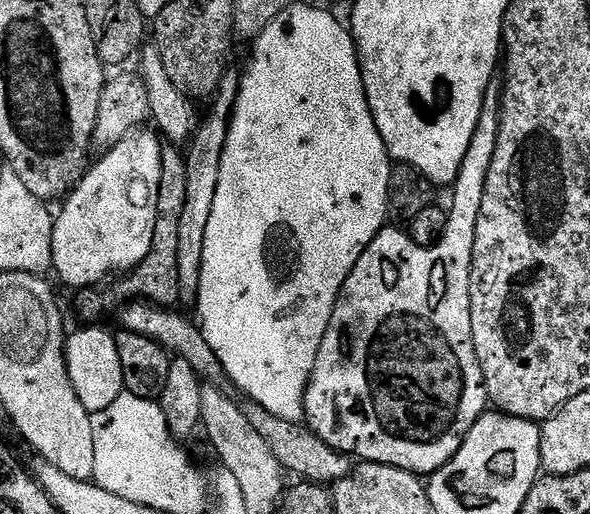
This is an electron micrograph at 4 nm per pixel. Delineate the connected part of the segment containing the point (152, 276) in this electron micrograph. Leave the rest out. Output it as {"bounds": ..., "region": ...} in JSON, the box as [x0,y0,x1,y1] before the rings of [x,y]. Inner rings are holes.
{"bounds":[119,143,186,307],"region":[[[167,143],[163,145],[163,166],[161,167],[161,187],[159,188],[159,214],[153,227],[153,243],[149,255],[137,266],[130,270],[127,282],[120,287],[119,293],[127,299],[138,299],[160,307],[175,307],[180,304],[179,280],[177,279],[177,231],[181,224],[181,207],[185,207],[185,163],[186,156],[176,146]]]}

